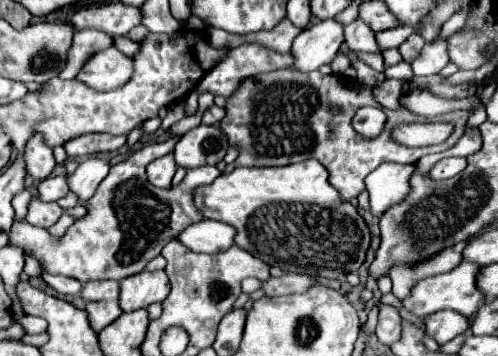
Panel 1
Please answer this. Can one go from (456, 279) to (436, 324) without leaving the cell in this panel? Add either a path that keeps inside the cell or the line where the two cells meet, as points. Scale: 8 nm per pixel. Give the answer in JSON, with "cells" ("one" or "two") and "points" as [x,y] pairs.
{"cells":"two","points":[[424,319],[429,314],[449,309],[456,310],[456,313],[461,313],[464,317],[471,320]]}

